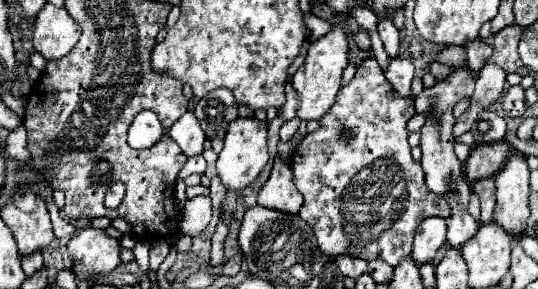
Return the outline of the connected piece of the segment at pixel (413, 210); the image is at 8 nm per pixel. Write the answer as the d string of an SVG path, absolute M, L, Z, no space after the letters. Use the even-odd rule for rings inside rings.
M364 60L354 80L344 86L334 106L320 120L320 128L310 132L292 156L294 184L304 196L300 218L308 220L316 232L320 250L326 256L360 256L364 260L382 258L396 266L400 258L412 252L412 238L418 224L428 216L448 216L448 204L440 196L428 192L424 184L424 170L410 154L406 122L416 114L414 100L400 96L384 78L376 60Z

